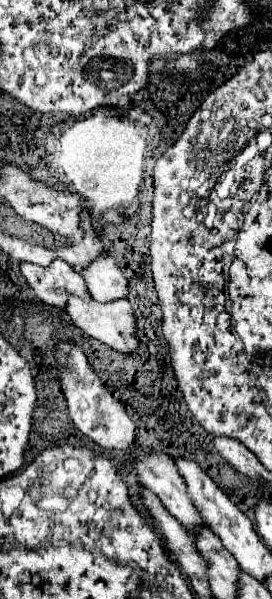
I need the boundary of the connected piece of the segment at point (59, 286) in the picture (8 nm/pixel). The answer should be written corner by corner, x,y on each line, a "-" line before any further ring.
54,260
48,268
22,262
20,270
28,280
30,288
34,290
36,300
46,306
66,310
68,296
90,298
84,278
74,268
70,268
64,260

